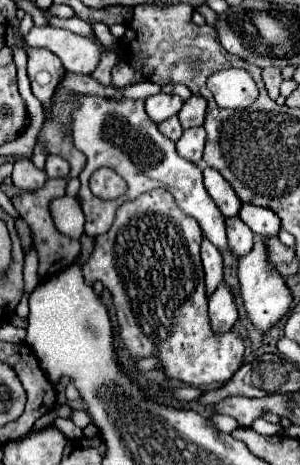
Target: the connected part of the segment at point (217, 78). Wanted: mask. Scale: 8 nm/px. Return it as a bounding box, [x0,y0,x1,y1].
[207,68,259,110]

